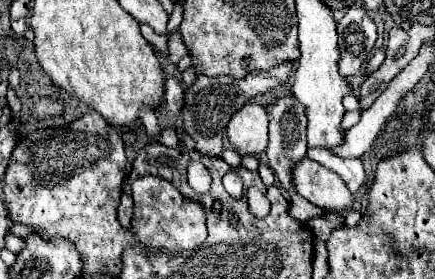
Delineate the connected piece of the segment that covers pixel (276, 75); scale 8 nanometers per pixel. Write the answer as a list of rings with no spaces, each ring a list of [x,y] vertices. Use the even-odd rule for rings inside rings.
[[[279,64],[277,68],[271,68],[269,72],[251,72],[249,76],[235,80],[229,76],[209,78],[203,74],[197,74],[197,80],[185,90],[185,106],[181,108],[183,118],[183,132],[193,138],[195,150],[205,156],[221,156],[223,152],[223,132],[231,120],[231,116],[247,104],[257,94],[269,92],[277,88],[279,84],[285,84],[293,72],[293,64]]]

